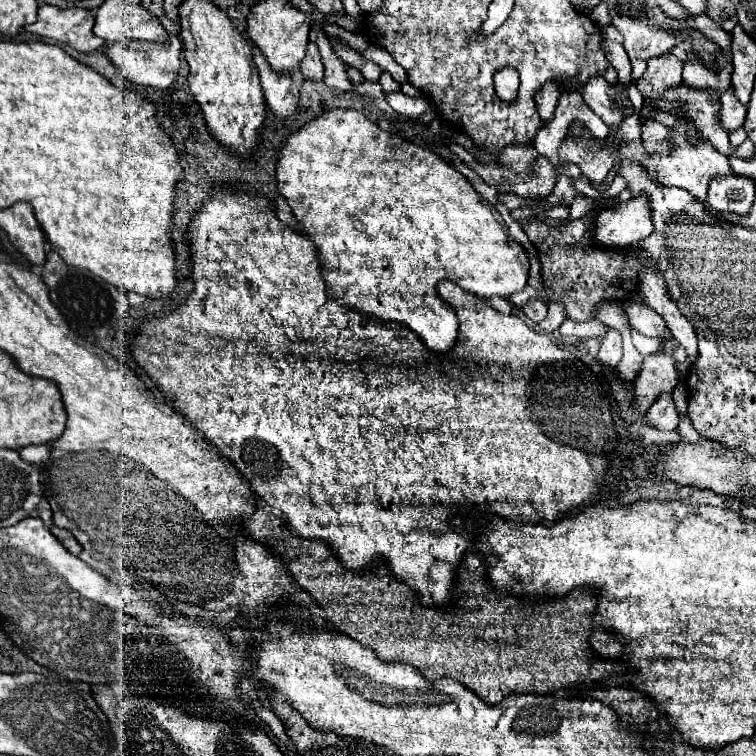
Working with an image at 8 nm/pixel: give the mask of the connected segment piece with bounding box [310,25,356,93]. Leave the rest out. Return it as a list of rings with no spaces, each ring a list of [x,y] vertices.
[[[312,27],[310,31],[310,41],[314,41],[320,47],[322,53],[322,63],[324,63],[324,83],[328,87],[336,87],[340,91],[350,91],[356,93],[352,79],[348,77],[348,65],[332,51],[330,41],[322,35],[320,27]]]

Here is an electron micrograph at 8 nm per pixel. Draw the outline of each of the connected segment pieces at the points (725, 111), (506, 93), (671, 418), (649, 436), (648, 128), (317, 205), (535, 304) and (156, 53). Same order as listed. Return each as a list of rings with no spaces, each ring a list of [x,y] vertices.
[[[728,89],[722,95],[720,103],[722,105],[720,105],[718,121],[720,121],[722,129],[726,133],[732,133],[732,131],[740,129],[744,125],[744,119],[746,119],[746,107],[740,107],[740,103],[736,103],[736,97],[732,95],[732,89]]]
[[[504,67],[494,75],[496,95],[504,101],[512,101],[518,93],[518,71],[514,67]]]
[[[672,393],[658,395],[654,405],[648,409],[646,417],[648,417],[648,423],[658,429],[668,429],[668,431],[676,429],[678,427],[678,413],[676,413]]]
[[[646,426],[642,431],[642,443],[644,445],[651,445],[651,444],[668,444],[668,443],[676,443],[679,441],[679,433],[676,431],[668,432],[668,431],[661,431],[651,426]]]
[[[646,121],[642,123],[642,139],[644,139],[644,149],[650,155],[672,155],[672,143],[668,141],[668,131],[664,125],[656,121]]]
[[[332,109],[324,115],[320,115],[316,121],[302,127],[300,131],[296,131],[294,135],[290,135],[290,139],[286,141],[286,145],[280,151],[276,179],[278,179],[278,191],[284,195],[294,217],[302,223],[304,231],[308,233],[308,237],[312,239],[312,243],[316,245],[316,249],[320,253],[320,263],[322,263],[326,285],[328,285],[328,293],[334,299],[340,299],[340,303],[344,303],[352,309],[360,309],[360,313],[374,315],[382,321],[398,321],[402,325],[406,325],[408,329],[416,331],[416,335],[422,339],[422,343],[434,353],[442,353],[442,355],[450,353],[452,347],[456,345],[456,337],[458,337],[458,317],[456,317],[452,305],[446,303],[436,291],[436,285],[440,281],[456,281],[456,285],[460,285],[464,291],[474,293],[484,299],[488,299],[492,295],[510,297],[510,295],[522,291],[528,283],[528,271],[530,271],[528,253],[508,233],[508,227],[502,221],[502,215],[496,211],[496,207],[492,203],[488,203],[486,199],[482,199],[482,195],[472,187],[472,183],[460,171],[456,171],[446,159],[442,159],[440,155],[436,155],[430,149],[418,147],[418,145],[402,139],[400,135],[394,135],[390,131],[382,131],[376,123],[368,121],[360,111]]]
[[[532,299],[532,301],[528,301],[528,305],[522,307],[522,311],[524,311],[534,323],[544,321],[544,317],[546,317],[546,309],[548,309],[548,305],[546,305],[544,301],[540,301],[540,299]]]
[[[170,37],[170,41],[166,41],[166,43],[118,41],[106,49],[106,55],[122,71],[122,75],[126,79],[130,79],[134,85],[164,89],[164,87],[170,87],[172,81],[176,79],[176,73],[180,67],[180,57],[178,57],[180,49],[182,49],[182,43],[178,37]]]

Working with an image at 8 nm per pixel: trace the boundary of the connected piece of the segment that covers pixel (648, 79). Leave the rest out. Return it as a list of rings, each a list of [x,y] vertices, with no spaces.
[[[664,55],[664,59],[648,59],[648,69],[642,79],[636,81],[636,89],[642,93],[644,103],[656,107],[656,101],[664,97],[668,89],[674,89],[682,83],[682,63]]]

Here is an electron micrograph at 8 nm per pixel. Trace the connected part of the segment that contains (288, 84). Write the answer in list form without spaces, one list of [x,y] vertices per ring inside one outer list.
[[[256,47],[252,51],[252,55],[254,55],[254,61],[256,61],[258,71],[260,71],[260,83],[262,83],[262,89],[264,89],[266,103],[268,103],[270,111],[276,117],[294,115],[296,107],[298,107],[298,99],[300,99],[298,87],[292,83],[292,79],[288,75],[276,75],[268,67],[266,59],[260,55],[260,51]]]

